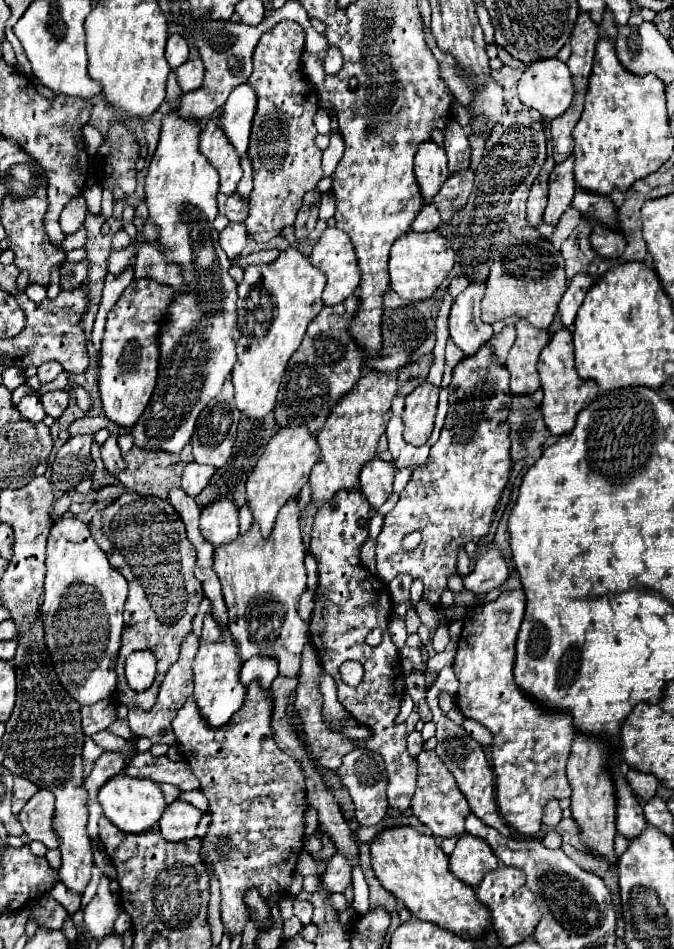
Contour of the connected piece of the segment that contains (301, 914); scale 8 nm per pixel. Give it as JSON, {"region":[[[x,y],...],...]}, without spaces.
{"region":[[[295,899],[295,901],[293,901],[293,913],[295,913],[295,917],[297,917],[303,925],[309,925],[309,923],[311,923],[311,915],[313,915],[313,907],[311,907],[309,901],[299,901],[299,899]]]}

